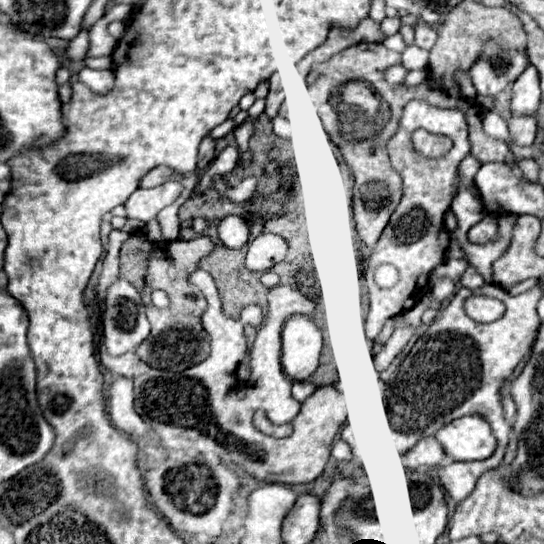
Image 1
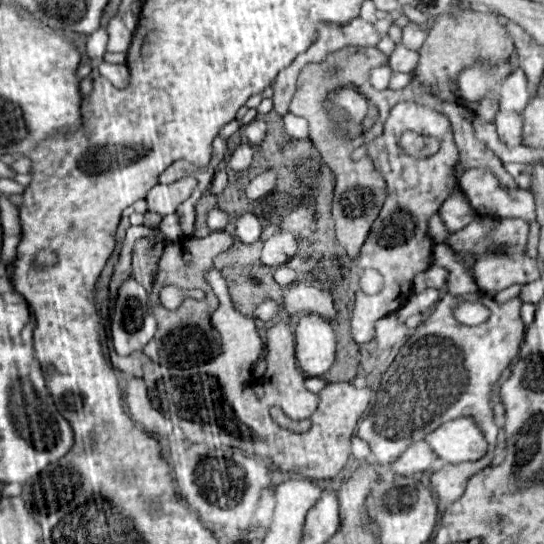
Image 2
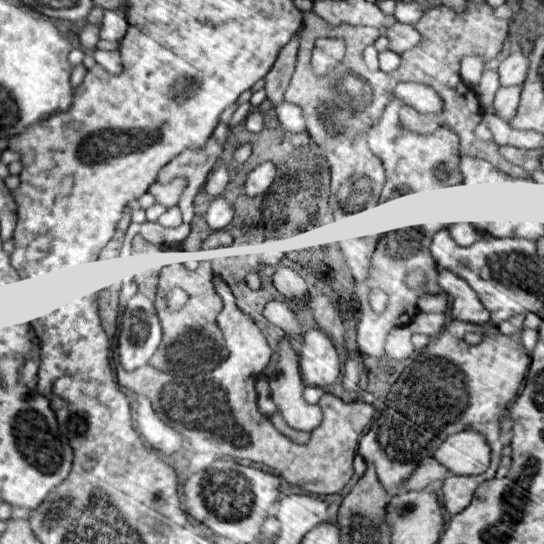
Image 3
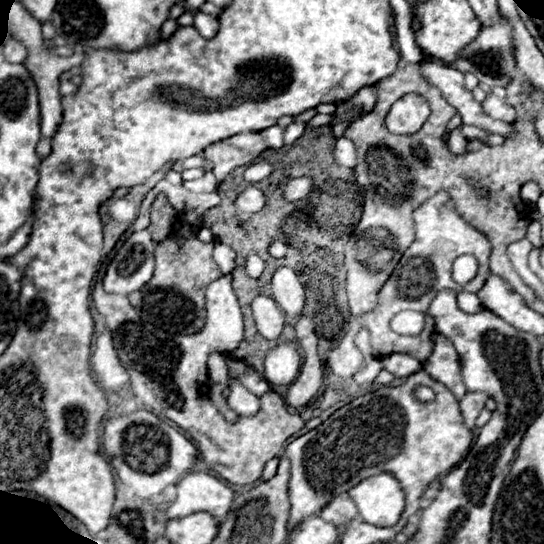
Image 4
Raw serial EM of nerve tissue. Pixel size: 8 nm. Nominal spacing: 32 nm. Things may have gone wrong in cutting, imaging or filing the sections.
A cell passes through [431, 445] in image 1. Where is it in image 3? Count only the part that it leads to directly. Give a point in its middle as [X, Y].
[427, 473]

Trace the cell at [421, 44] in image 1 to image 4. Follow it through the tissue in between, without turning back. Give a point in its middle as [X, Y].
[495, 109]

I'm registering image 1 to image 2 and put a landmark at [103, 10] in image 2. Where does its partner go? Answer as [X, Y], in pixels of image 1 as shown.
[82, 16]

